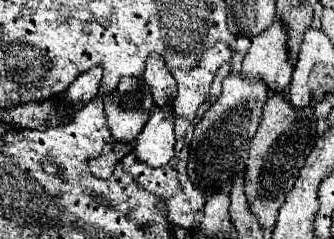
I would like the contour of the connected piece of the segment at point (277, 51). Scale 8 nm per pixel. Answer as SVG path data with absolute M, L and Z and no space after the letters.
M277 17L271 27L253 37L251 47L243 59L243 75L249 79L263 79L269 89L287 91L293 75L287 41L289 29Z

